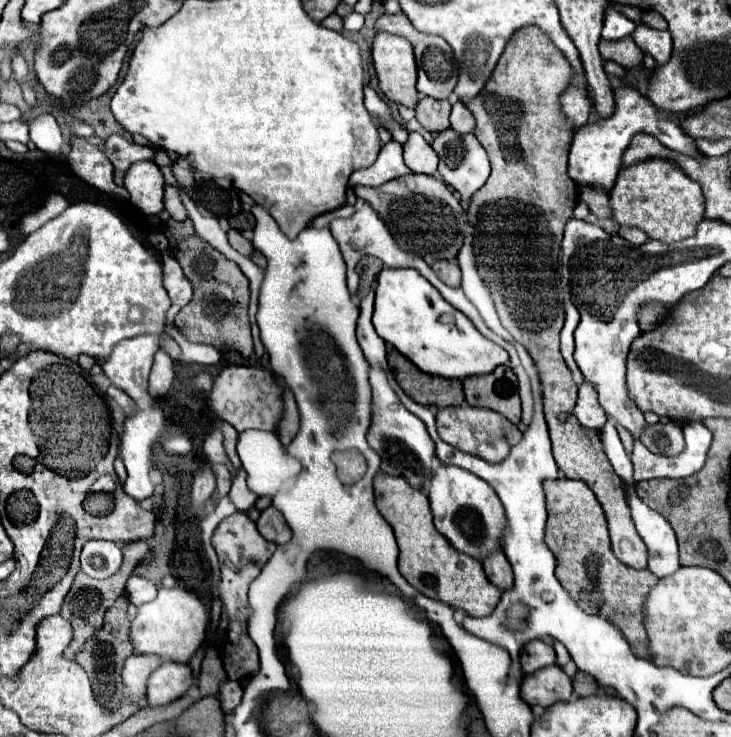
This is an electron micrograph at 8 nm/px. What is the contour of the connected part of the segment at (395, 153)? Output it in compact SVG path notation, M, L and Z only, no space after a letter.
M390 141L386 145L382 145L380 155L376 159L374 165L366 167L366 169L358 169L352 173L350 177L350 185L368 185L368 187L378 187L386 181L398 179L402 175L412 173L402 159L402 145L396 141Z

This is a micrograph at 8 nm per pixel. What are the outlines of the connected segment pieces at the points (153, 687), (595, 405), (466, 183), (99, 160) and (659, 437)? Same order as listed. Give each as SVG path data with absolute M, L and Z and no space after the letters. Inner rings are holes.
M166 661L150 675L146 685L146 701L150 707L172 703L182 697L192 683L194 679L188 665Z
M584 381L580 385L578 403L574 407L574 415L578 417L578 421L584 427L590 427L590 429L602 429L606 419L608 419L606 411L600 409L598 393L596 393L596 389L594 389L594 385L590 381Z
M446 129L434 139L432 149L440 157L438 173L442 175L446 185L450 185L454 191L460 193L460 197L464 201L470 201L472 195L488 181L488 177L490 177L490 161L488 161L486 149L478 143L478 139L472 133L456 133L454 129Z
M72 135L70 137L70 153L67 156L67 162L70 169L76 173L76 177L80 177L82 181L86 181L88 185L120 197L120 199L128 199L128 193L124 187L118 187L112 179L112 165L106 163L106 157L102 155L100 149L96 149L94 145L90 145L86 139Z
M654 423L646 425L640 441L658 455L678 455L684 449L684 435L682 427L674 423Z

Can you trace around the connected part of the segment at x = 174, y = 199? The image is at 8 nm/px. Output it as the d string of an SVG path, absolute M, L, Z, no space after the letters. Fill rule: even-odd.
M166 185L164 191L164 211L174 219L174 221L184 221L186 219L186 209L178 197L178 189Z

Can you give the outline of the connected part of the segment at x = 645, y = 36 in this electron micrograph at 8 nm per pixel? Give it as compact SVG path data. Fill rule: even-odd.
M638 25L632 33L632 39L644 53L652 55L658 65L664 65L672 55L670 31L656 31L646 25Z

